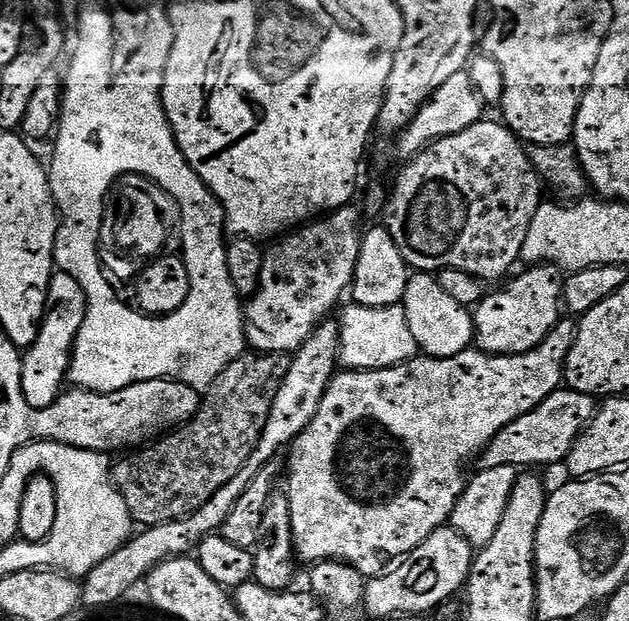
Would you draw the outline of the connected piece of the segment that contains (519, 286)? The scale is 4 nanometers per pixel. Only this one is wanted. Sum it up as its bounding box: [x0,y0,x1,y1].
[472,265,563,355]

